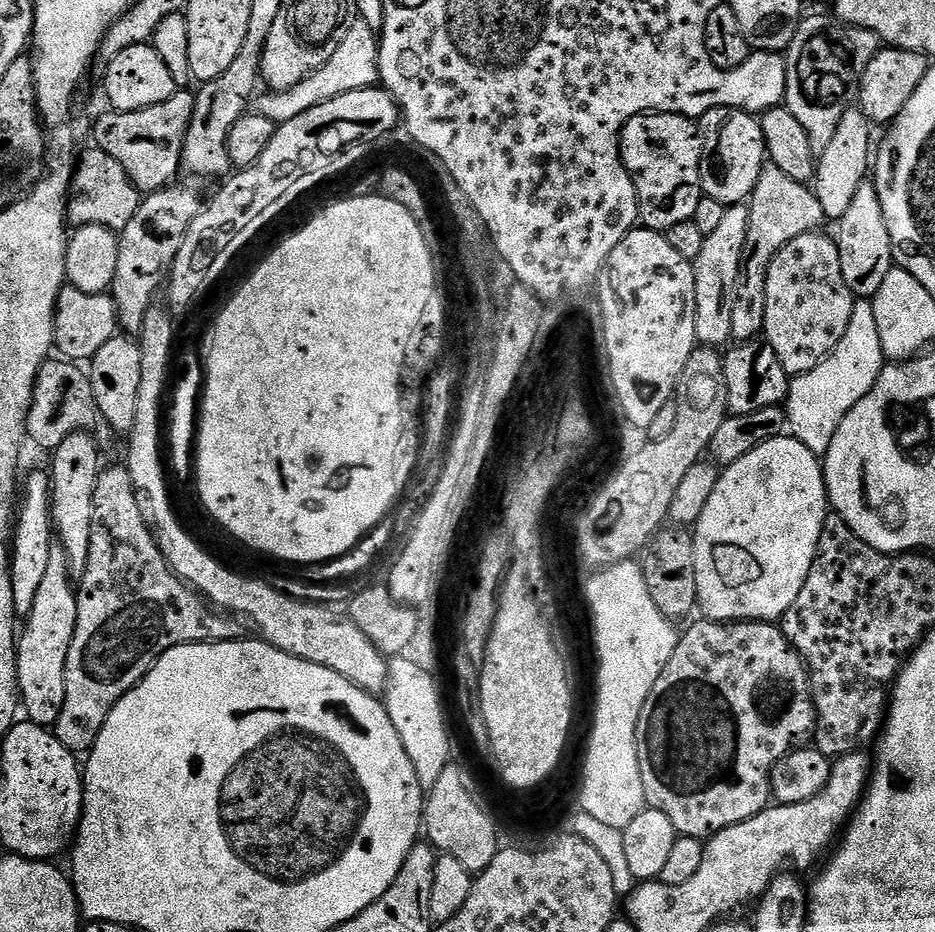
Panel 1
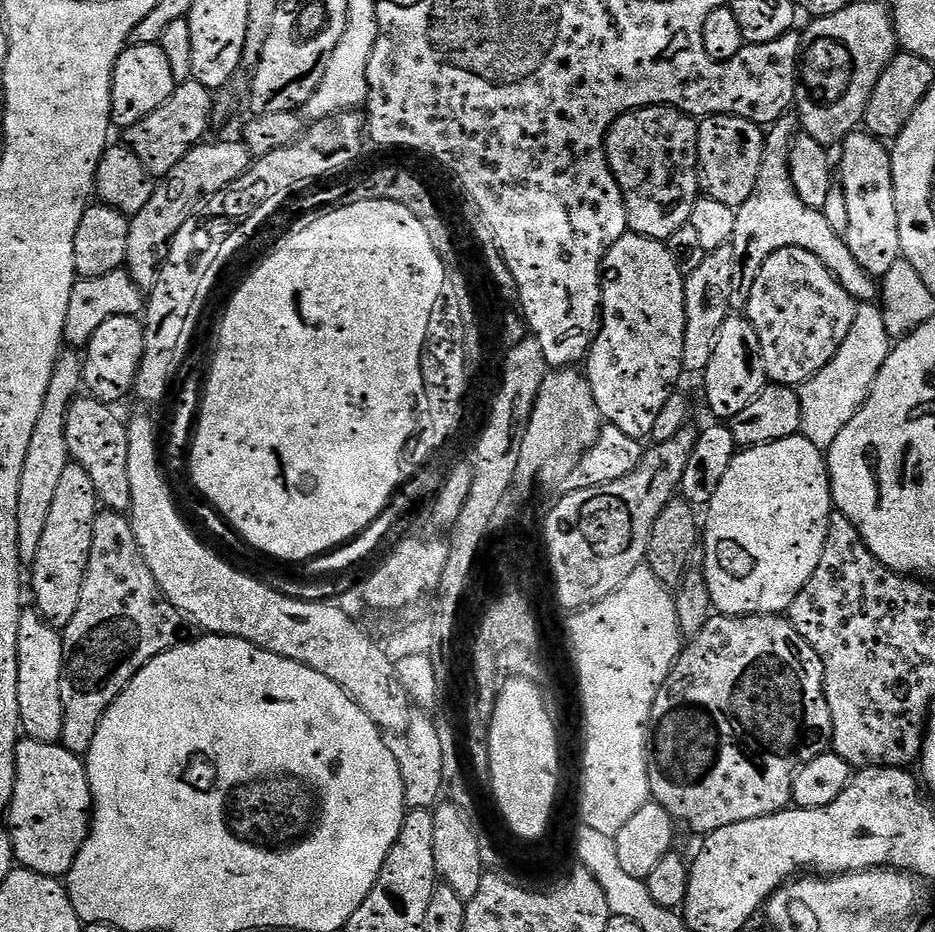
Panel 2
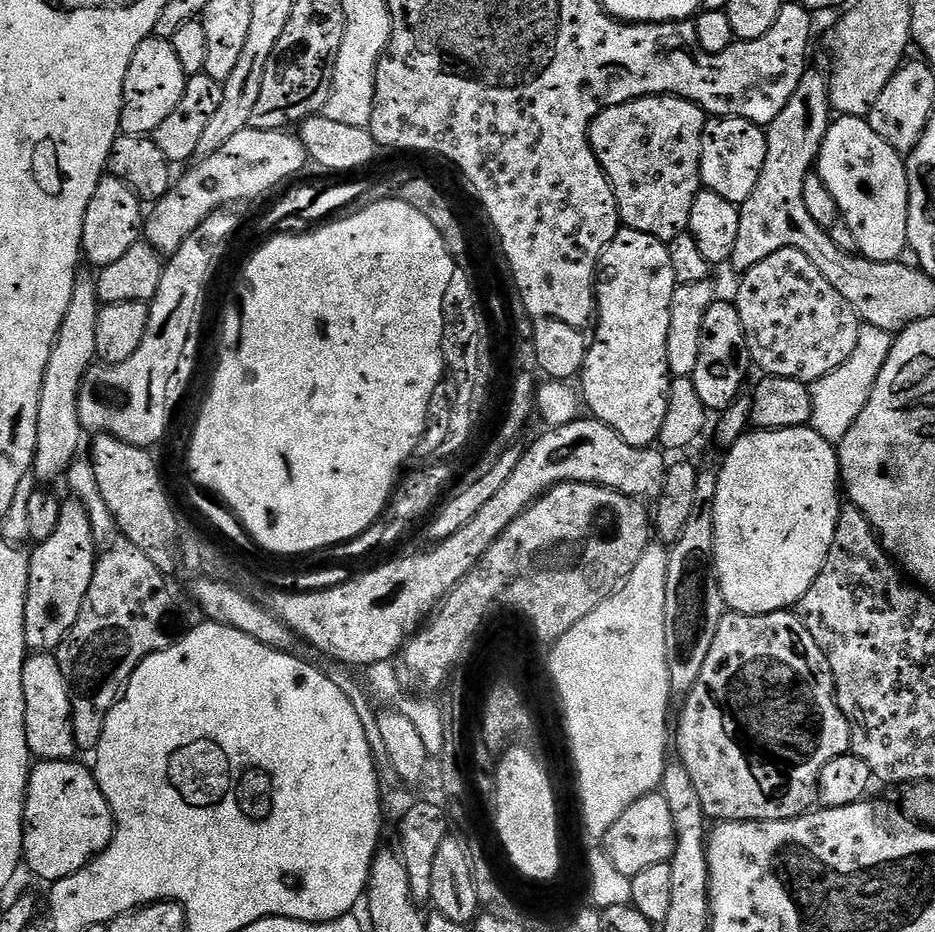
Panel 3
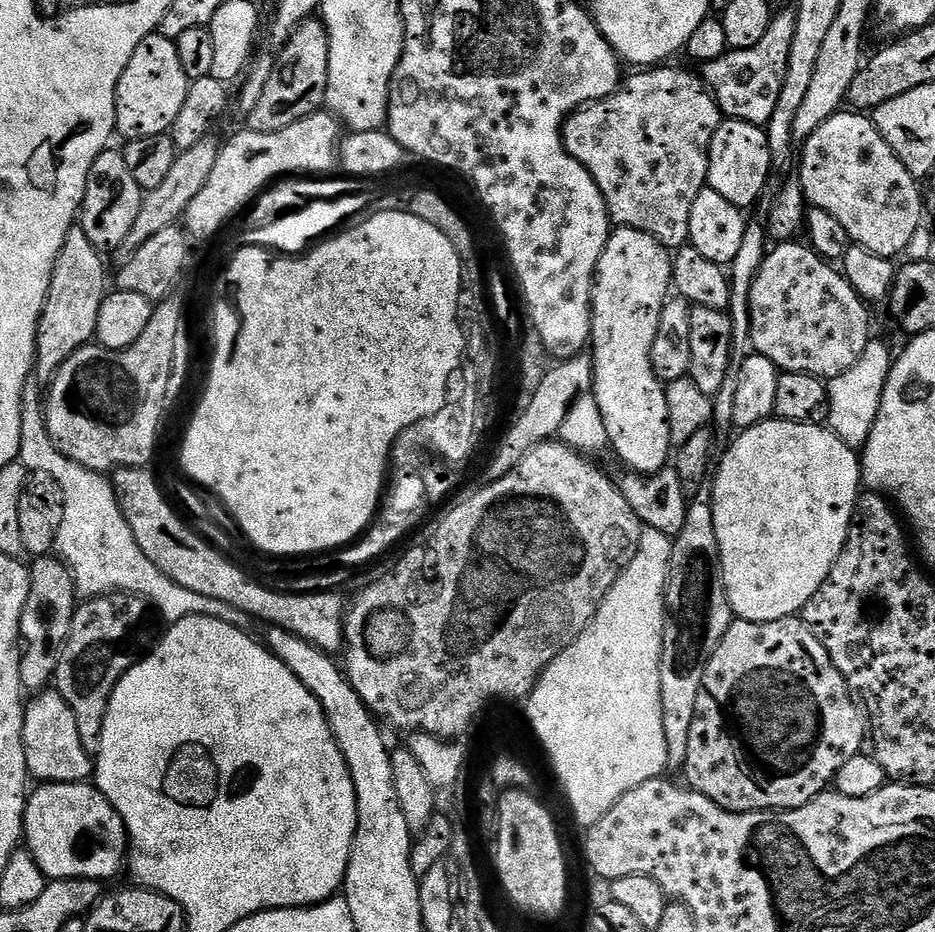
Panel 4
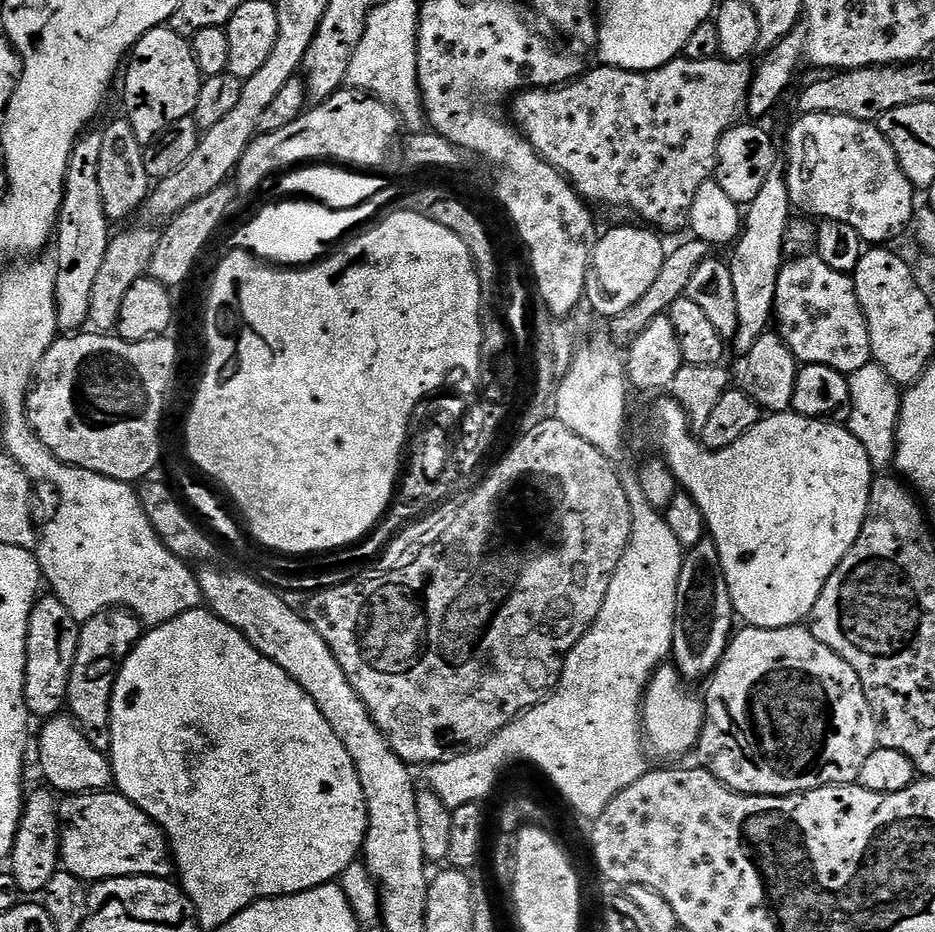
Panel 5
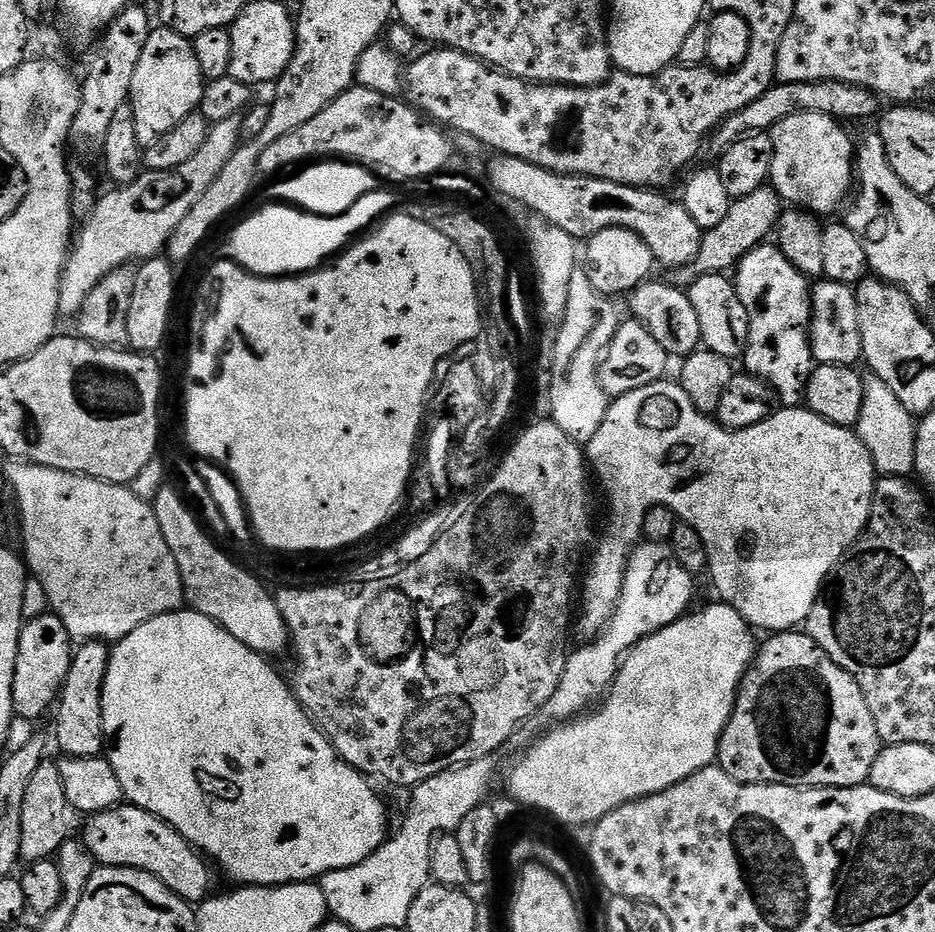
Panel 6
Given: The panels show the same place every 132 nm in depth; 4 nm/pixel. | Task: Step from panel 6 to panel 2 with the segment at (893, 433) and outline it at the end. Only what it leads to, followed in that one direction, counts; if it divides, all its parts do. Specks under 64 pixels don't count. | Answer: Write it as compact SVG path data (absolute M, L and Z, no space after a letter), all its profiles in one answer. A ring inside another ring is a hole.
M876 302L857 303L854 322L850 325L850 334L846 334L846 342L838 346L838 354L818 374L814 374L804 384L799 385L800 405L802 406L802 426L799 435L811 442L815 448L827 450L834 446L834 438L846 430L850 418L862 410L874 382L878 378L878 370L892 353L893 336L886 330L884 309Z

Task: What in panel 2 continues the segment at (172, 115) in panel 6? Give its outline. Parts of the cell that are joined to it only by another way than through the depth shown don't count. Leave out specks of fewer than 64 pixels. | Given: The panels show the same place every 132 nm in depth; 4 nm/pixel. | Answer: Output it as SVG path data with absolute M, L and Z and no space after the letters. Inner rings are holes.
M134 44L128 47L118 58L114 66L112 79L112 123L123 130L134 126L134 122L142 122L154 110L158 110L174 94L177 83L170 61L162 54L159 44Z

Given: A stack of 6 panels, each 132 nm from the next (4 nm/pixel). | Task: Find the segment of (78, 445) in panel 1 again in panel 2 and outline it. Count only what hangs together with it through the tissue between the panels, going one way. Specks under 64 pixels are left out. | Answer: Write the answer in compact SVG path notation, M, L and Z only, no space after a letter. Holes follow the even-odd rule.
M69 462L58 486L58 495L50 505L50 518L46 521L46 534L42 534L41 544L35 562L30 566L32 590L37 611L52 627L63 628L74 618L81 597L82 582L89 566L89 552L92 549L92 527L98 515L98 501L94 482L86 470L75 462Z

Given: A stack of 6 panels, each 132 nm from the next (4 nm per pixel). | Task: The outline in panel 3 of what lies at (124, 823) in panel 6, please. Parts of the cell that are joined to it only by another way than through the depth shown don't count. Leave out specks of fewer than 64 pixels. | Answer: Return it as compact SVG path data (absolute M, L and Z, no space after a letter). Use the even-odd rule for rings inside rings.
M75 759L42 760L33 763L28 773L28 801L24 803L23 863L38 879L47 882L70 878L70 874L82 870L91 860L104 853L116 831L116 821L112 819L112 811L98 786L93 769L83 768L76 763Z

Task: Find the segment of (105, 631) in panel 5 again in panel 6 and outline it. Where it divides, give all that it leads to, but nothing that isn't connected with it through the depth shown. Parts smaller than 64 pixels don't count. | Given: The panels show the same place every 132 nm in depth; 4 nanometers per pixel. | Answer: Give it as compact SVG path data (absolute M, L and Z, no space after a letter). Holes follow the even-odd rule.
M89 640L73 651L72 665L58 701L60 725L56 728L57 734L60 735L60 744L67 755L100 756L105 749L101 698L109 655L109 645L103 640Z

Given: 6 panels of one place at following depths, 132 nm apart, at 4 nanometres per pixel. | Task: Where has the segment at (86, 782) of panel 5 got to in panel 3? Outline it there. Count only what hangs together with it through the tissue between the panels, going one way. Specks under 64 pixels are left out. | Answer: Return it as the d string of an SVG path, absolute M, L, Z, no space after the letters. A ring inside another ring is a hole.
M32 654L22 666L22 694L26 698L26 742L37 761L71 760L77 755L72 725L70 690L57 657Z

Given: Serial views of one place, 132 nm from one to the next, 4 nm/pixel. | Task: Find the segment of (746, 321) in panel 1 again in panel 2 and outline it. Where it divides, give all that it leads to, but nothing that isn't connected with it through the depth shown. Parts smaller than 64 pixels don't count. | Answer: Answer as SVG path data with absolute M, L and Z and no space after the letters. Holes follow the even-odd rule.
M785 114L767 129L762 150L762 166L758 170L758 182L754 182L754 194L746 198L741 208L736 209L734 234L731 246L734 250L734 279L730 281L730 306L733 310L747 309L750 290L758 270L774 254L783 248L797 246L817 246L820 261L836 276L837 282L846 289L857 302L872 302L878 296L878 280L862 266L858 266L850 246L841 233L835 232L826 222L823 211L806 206L794 190L790 178L790 148L798 135L798 120L795 115Z

